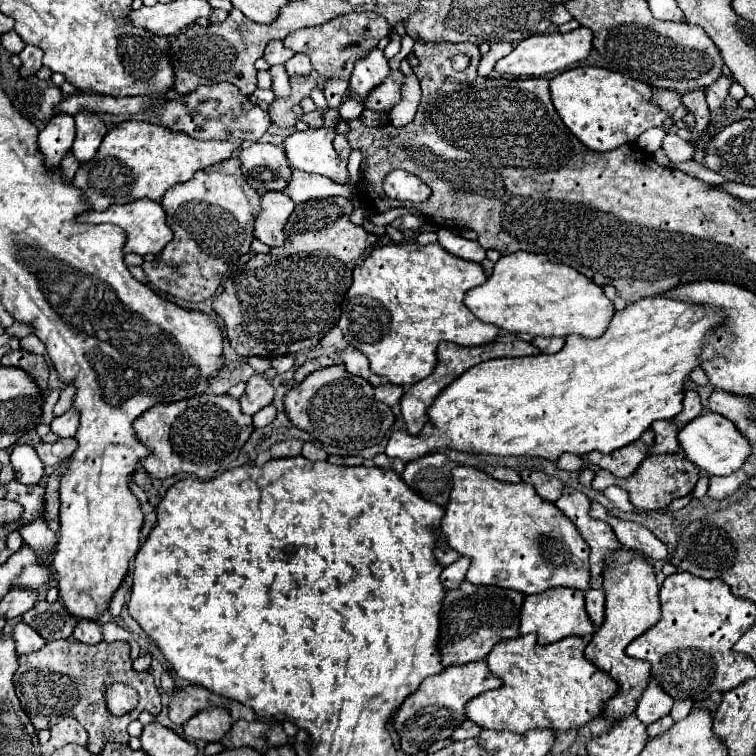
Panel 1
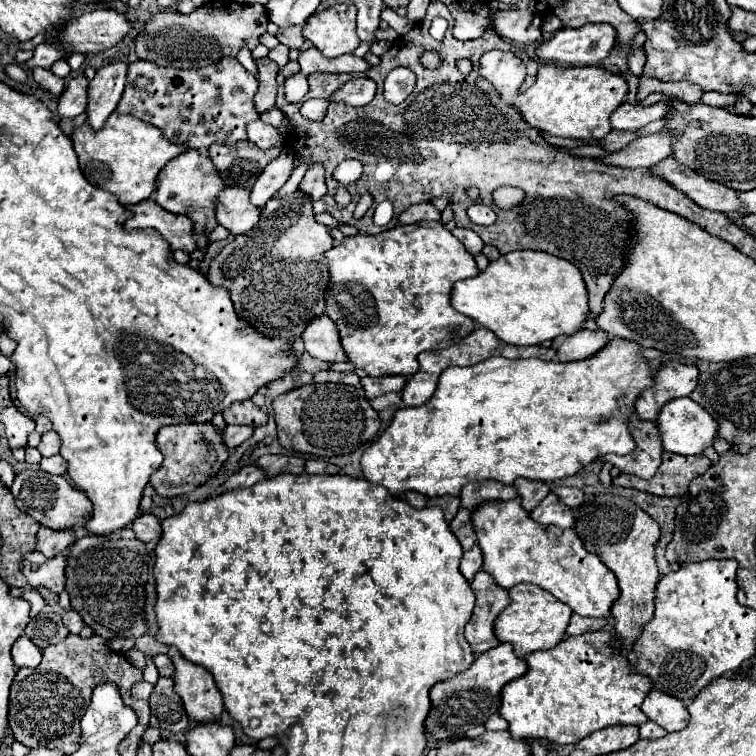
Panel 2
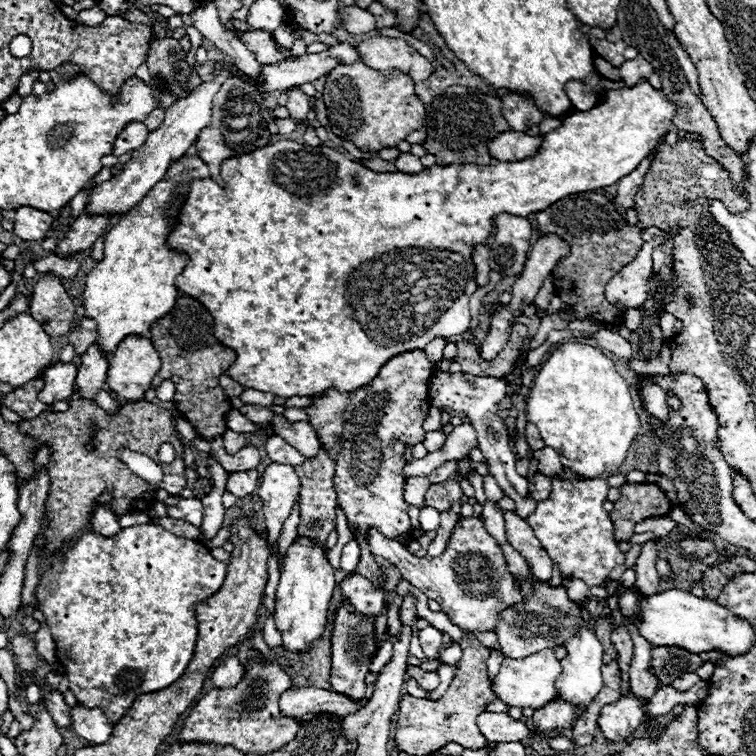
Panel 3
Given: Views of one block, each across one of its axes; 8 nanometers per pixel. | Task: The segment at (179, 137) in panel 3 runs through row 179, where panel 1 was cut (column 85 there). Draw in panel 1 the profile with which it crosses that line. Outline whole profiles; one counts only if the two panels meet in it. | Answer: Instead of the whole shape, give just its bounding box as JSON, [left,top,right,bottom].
[72,112,108,162]

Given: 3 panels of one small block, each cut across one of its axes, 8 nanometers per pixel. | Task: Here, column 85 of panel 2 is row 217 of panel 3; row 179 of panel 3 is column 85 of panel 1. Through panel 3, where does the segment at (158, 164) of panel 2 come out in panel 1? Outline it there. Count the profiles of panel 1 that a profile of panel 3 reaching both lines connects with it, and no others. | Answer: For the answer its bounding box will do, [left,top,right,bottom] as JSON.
[72,120,240,210]

